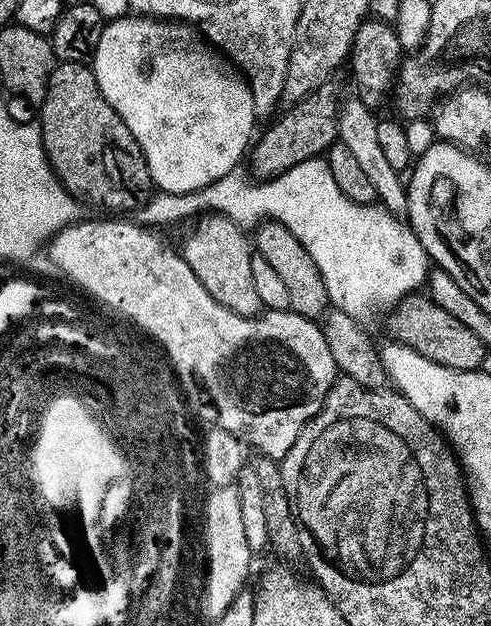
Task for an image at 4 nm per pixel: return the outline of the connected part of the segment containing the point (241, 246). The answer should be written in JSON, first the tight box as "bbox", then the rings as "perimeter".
{"bbox":[183,215,263,316],"perimeter":[[[209,215],[204,218],[202,225],[193,229],[193,234],[185,241],[183,256],[187,266],[191,267],[199,282],[203,283],[212,299],[218,300],[223,307],[239,315],[257,316],[263,306],[259,295],[255,295],[255,283],[251,283],[251,259],[254,250],[247,238],[246,230],[241,229],[224,215]]]}

